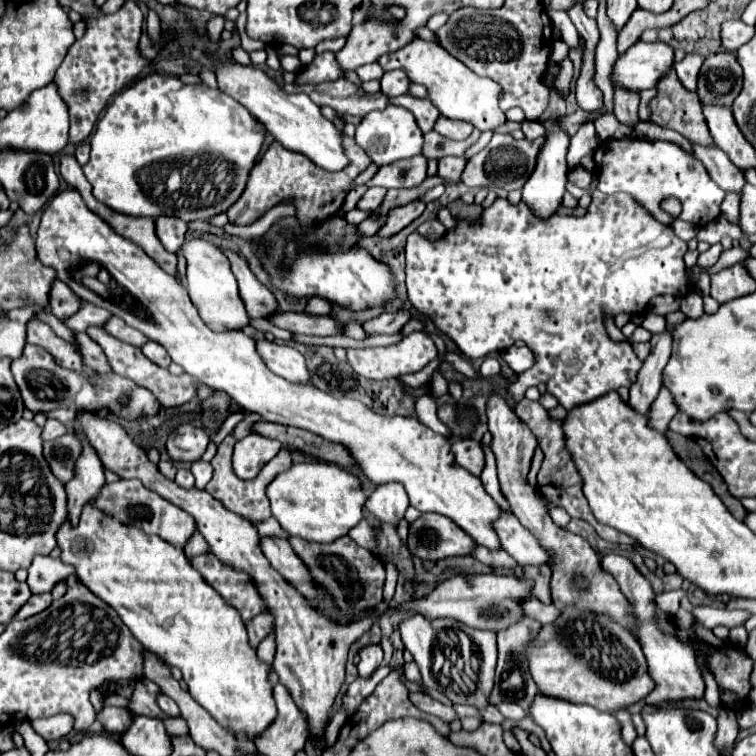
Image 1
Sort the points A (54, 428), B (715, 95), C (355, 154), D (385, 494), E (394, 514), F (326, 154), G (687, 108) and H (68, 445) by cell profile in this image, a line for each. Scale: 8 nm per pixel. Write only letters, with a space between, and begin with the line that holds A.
A
B
C
D E
F
G
H

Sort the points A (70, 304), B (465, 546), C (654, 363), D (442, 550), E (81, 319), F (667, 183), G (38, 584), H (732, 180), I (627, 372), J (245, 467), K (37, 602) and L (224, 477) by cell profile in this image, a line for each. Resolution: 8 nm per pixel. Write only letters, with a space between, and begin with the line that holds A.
A
B D
C
E
F
G
H
I
J
K
L

